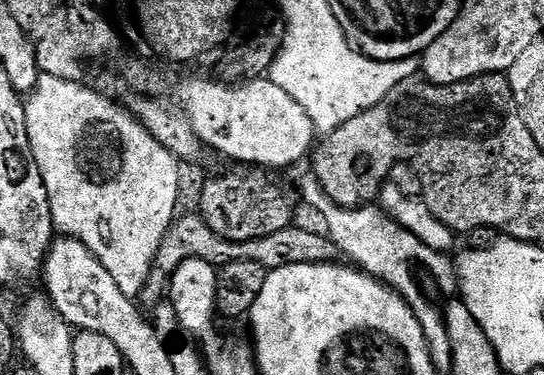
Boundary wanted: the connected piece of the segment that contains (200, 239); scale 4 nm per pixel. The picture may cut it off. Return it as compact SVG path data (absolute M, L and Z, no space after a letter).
M180 213L161 240L161 248L151 266L151 275L147 277L147 282L143 285L141 302L144 307L147 307L157 305L162 298L164 301L165 291L168 289L171 277L178 272L181 264L185 264L185 260L194 258L205 260L211 268L233 264L237 260L253 260L253 264L261 264L270 272L277 268L285 268L289 264L335 262L339 257L340 253L335 246L335 241L327 237L326 233L319 231L318 234L315 230L302 230L298 224L289 225L281 232L273 232L273 236L265 236L261 240L230 242L217 236L217 232L213 232L213 228L205 224L202 214Z

